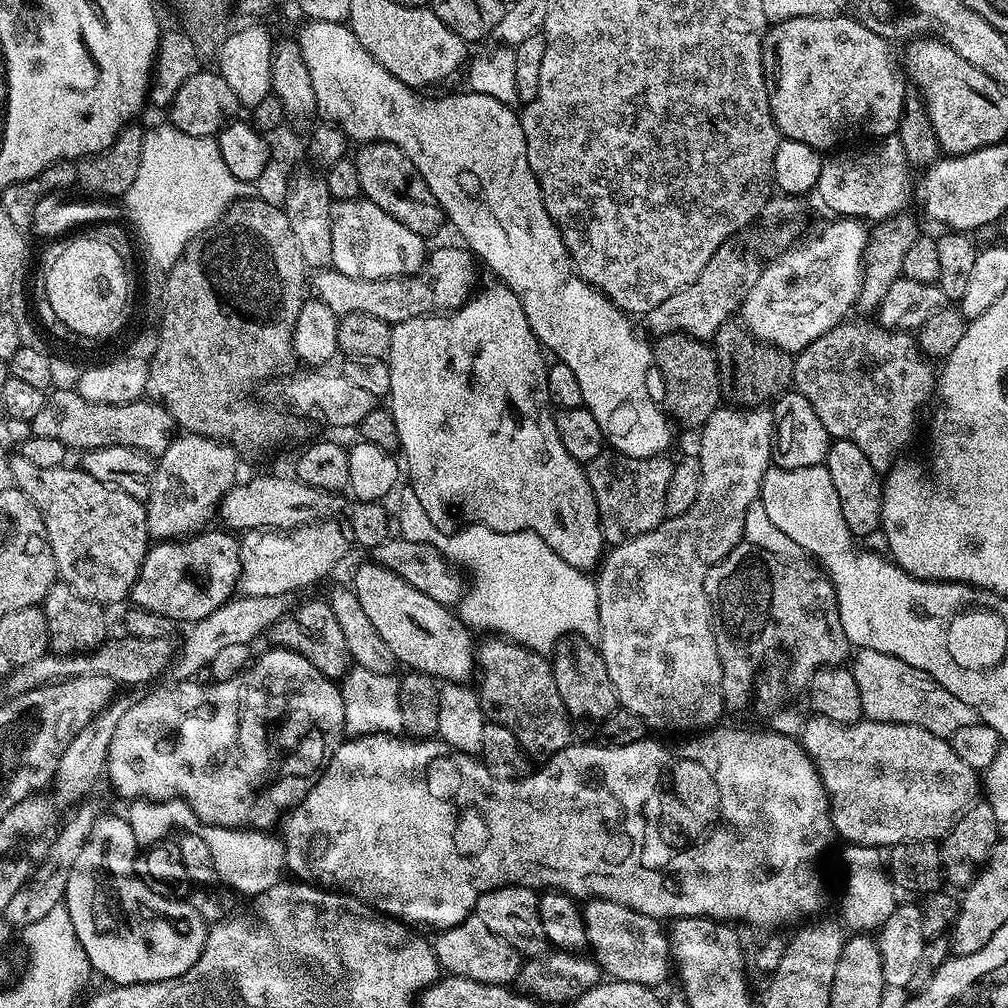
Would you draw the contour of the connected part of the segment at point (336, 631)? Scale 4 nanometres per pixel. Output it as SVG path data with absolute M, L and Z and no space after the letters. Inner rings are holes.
M327 599L308 600L291 609L285 616L278 618L266 633L269 645L285 648L294 654L302 654L306 662L310 662L324 676L339 681L350 667L348 651L346 650L346 637L334 619L334 610L330 610Z

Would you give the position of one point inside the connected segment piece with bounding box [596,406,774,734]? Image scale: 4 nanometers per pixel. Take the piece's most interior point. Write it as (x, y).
(656, 637)

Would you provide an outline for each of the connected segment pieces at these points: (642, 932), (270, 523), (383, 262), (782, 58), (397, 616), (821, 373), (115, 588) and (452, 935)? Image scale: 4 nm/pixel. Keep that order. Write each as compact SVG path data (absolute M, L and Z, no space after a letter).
M589 900L583 905L582 913L587 947L592 948L591 955L605 977L634 982L650 989L655 989L670 972L670 945L668 934L657 917L638 914L638 910L630 910L630 906L622 906L609 900Z
M295 475L256 476L253 480L237 482L224 496L218 509L218 520L228 530L243 534L249 530L291 530L317 521L328 522L343 510L341 497L335 492L323 492L306 486Z
M357 198L338 200L332 206L330 226L331 267L350 278L385 280L399 276L413 276L426 259L425 237L414 234L402 226L398 218L390 218L386 210L374 206L374 202Z
M848 14L799 16L775 21L764 34L762 58L770 110L781 137L806 142L811 148L832 150L843 145L840 144L843 140L852 140L855 136L883 138L893 135L899 129L904 113L906 80L898 64L896 69L888 48L891 48L889 41Z
M367 562L356 572L356 577L350 580L351 587L356 593L358 602L362 602L362 610L370 617L370 622L382 634L386 646L394 650L394 658L405 669L413 672L424 672L428 676L435 677L440 682L464 682L468 675L477 671L476 649L474 647L473 633L467 624L460 619L459 615L451 607L434 602L434 598L422 594L421 590L408 585L398 575L382 567L375 562Z
M846 320L795 355L792 384L795 391L803 394L814 407L829 437L853 441L866 454L876 472L884 474L895 465L901 457L900 452L911 442L920 407L935 393L936 370L930 363L911 333L883 328L873 321Z
M16 454L10 462L12 483L22 494L26 494L26 498L30 498L30 502L34 502L36 509L44 515L44 535L48 541L48 549L52 551L59 579L68 584L74 594L93 600L101 606L116 604L119 600L127 601L132 595L138 570L142 570L142 562L150 547L148 509L141 501L126 494L123 488L98 482L98 478L86 474L79 466L68 467L34 466L28 459Z
M475 914L468 915L458 926L445 928L434 940L437 962L445 973L465 976L483 984L511 985L519 974L521 953L498 938Z

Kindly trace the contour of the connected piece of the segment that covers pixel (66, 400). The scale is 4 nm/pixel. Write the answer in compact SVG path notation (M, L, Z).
M65 386L57 387L45 395L42 411L31 422L34 436L55 438L69 450L80 448L81 453L86 453L106 446L126 446L147 452L153 458L163 454L178 432L176 419L153 400L141 398L125 404L86 402L86 398L82 398L76 389Z

